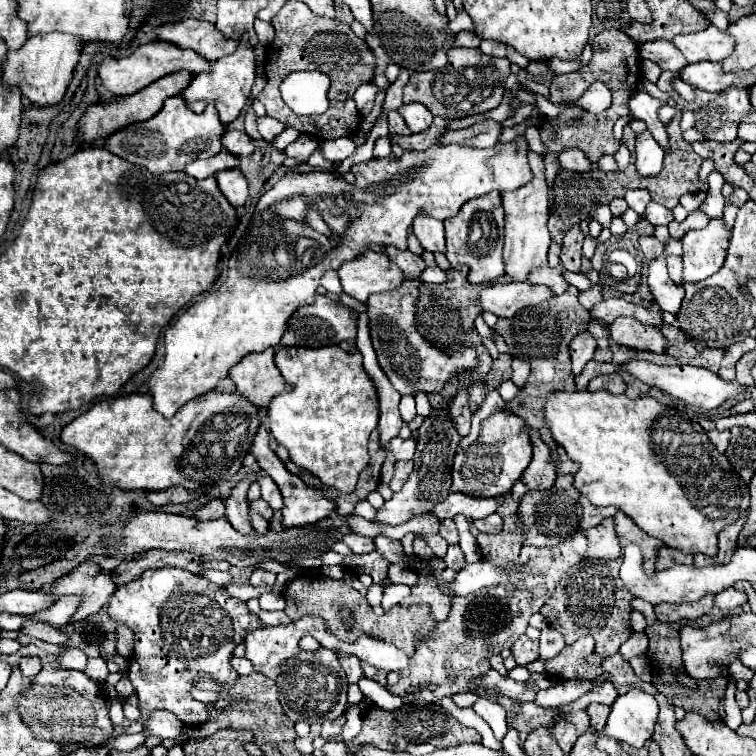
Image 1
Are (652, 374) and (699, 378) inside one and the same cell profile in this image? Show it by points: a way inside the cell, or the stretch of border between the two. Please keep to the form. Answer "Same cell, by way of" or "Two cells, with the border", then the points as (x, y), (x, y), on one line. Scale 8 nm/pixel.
Same cell, by way of (692, 380)

